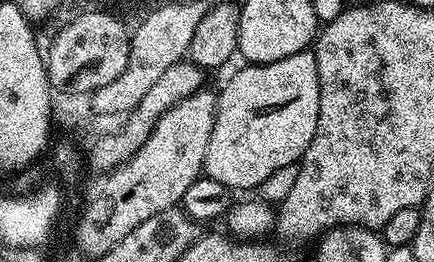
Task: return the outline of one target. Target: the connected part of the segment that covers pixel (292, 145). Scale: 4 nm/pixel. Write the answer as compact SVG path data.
M304 51L297 55L289 55L289 59L277 59L277 63L265 63L264 65L252 65L250 63L242 66L244 69L239 69L227 82L223 85L223 90L218 90L215 99L215 122L213 123L213 135L209 135L209 147L205 150L205 163L203 164L203 173L208 177L217 179L217 183L225 183L227 188L232 191L238 191L238 189L251 189L251 191L258 190L261 183L265 183L265 179L269 179L269 175L273 175L273 171L279 170L280 167L289 167L290 165L298 163L303 158L303 152L305 147L309 147L309 143L313 140L313 131L317 131L317 115L319 114L319 76L317 75L317 59L314 52Z

